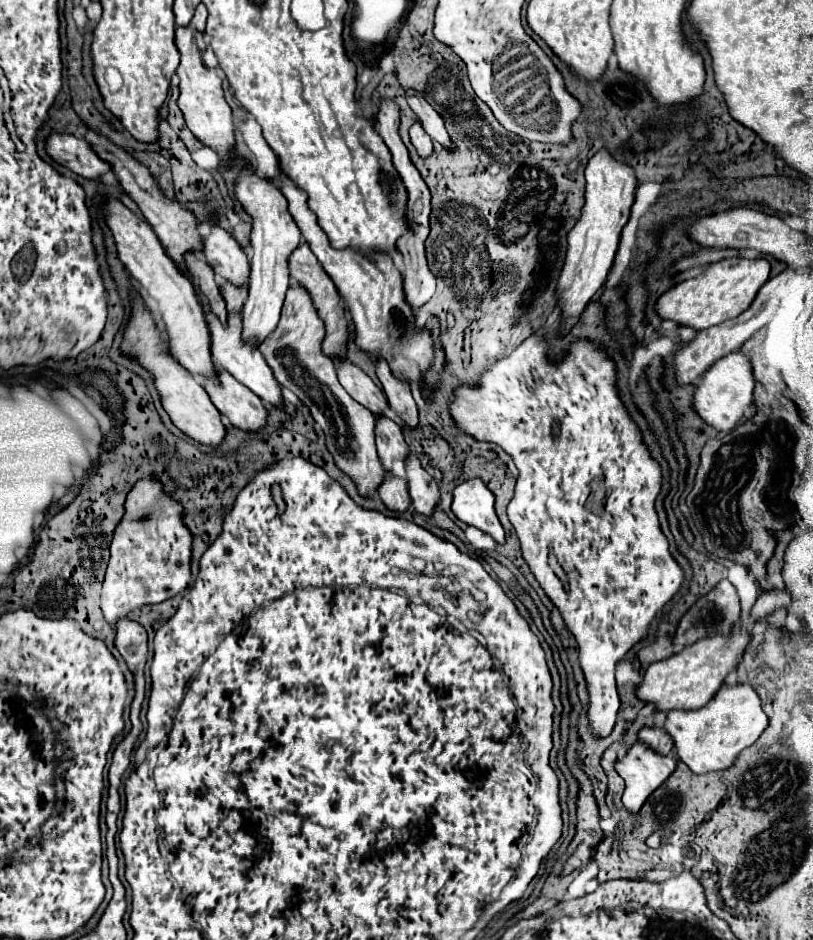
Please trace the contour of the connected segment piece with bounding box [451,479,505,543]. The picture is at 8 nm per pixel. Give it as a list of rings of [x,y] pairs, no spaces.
[[[479,479],[463,481],[453,491],[453,513],[459,521],[481,529],[491,535],[497,543],[505,543],[503,527],[495,515],[495,497]]]

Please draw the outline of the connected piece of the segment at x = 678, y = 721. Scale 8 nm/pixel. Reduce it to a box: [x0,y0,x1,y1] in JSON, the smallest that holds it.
[663,683,767,775]

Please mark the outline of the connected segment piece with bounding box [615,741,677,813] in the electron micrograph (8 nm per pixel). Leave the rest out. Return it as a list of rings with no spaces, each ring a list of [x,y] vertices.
[[[637,741],[627,755],[615,763],[617,773],[625,781],[625,809],[629,813],[637,813],[647,797],[675,771],[675,765],[677,761],[673,757],[653,753],[647,745]]]

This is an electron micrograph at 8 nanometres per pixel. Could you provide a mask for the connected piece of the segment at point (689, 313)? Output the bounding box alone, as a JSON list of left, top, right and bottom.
[657,257,771,329]

